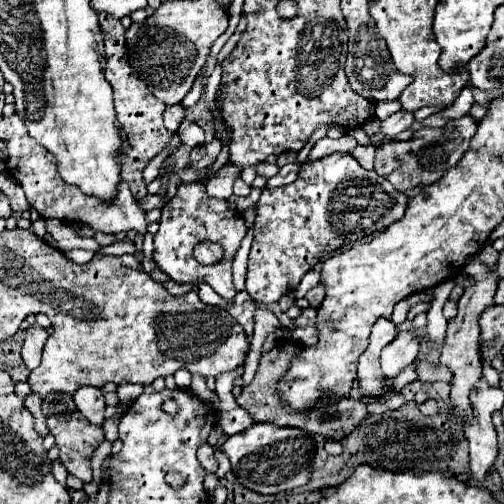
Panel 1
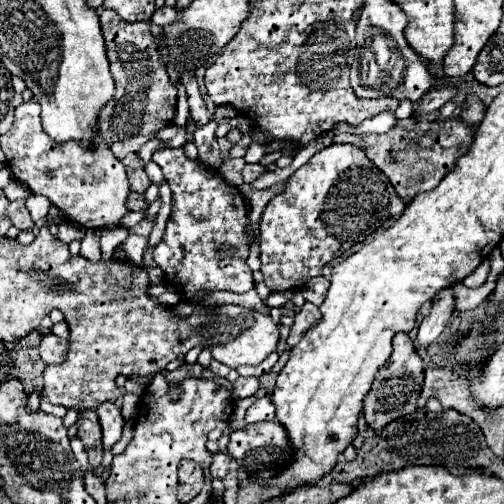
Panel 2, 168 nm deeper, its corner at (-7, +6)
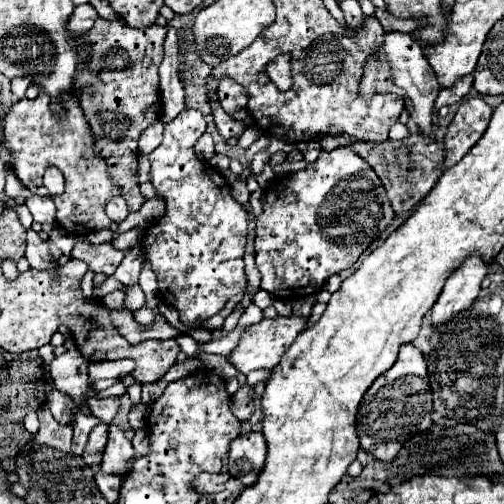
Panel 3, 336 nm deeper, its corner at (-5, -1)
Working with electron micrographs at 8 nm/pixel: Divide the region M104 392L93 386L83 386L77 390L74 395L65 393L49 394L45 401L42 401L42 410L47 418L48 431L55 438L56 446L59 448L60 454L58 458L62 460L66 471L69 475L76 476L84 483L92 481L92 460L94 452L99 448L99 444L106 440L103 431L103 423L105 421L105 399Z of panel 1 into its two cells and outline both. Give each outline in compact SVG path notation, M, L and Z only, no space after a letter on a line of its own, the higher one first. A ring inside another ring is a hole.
M83 386L73 395L75 405L79 412L96 426L103 426L105 421L105 399L104 392L93 386Z
M65 393L49 394L45 401L42 401L42 410L47 418L48 431L55 438L56 446L69 475L76 476L84 483L92 481L92 460L94 452L99 444L106 440L102 426L96 426L89 422L75 405L73 395Z

